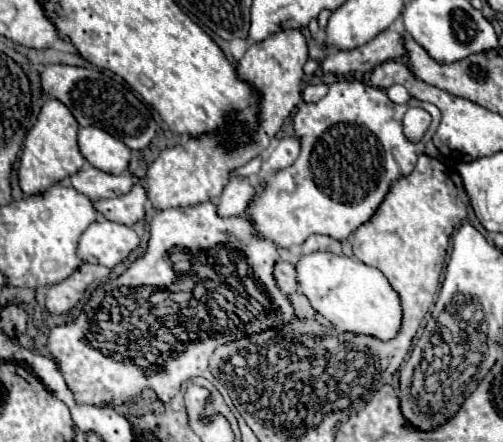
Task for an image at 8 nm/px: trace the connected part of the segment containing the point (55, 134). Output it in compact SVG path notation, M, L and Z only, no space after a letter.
M55 98L45 100L45 104L39 110L37 122L27 132L23 152L19 158L17 180L25 194L43 192L49 186L53 186L55 182L61 182L63 178L75 174L83 166L85 160L77 150L77 130L79 130L79 124L63 102L59 102Z

